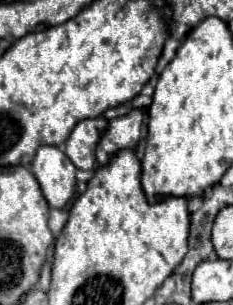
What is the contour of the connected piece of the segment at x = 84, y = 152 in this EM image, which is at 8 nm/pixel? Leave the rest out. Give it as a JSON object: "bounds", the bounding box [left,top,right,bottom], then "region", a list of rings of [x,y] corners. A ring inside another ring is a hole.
{"bounds":[66,117,106,171],"region":[[[94,117],[94,119],[84,119],[80,121],[68,141],[66,141],[66,155],[70,157],[70,161],[84,171],[90,171],[96,167],[96,143],[102,135],[102,131],[106,129],[106,119],[104,117]]]}

